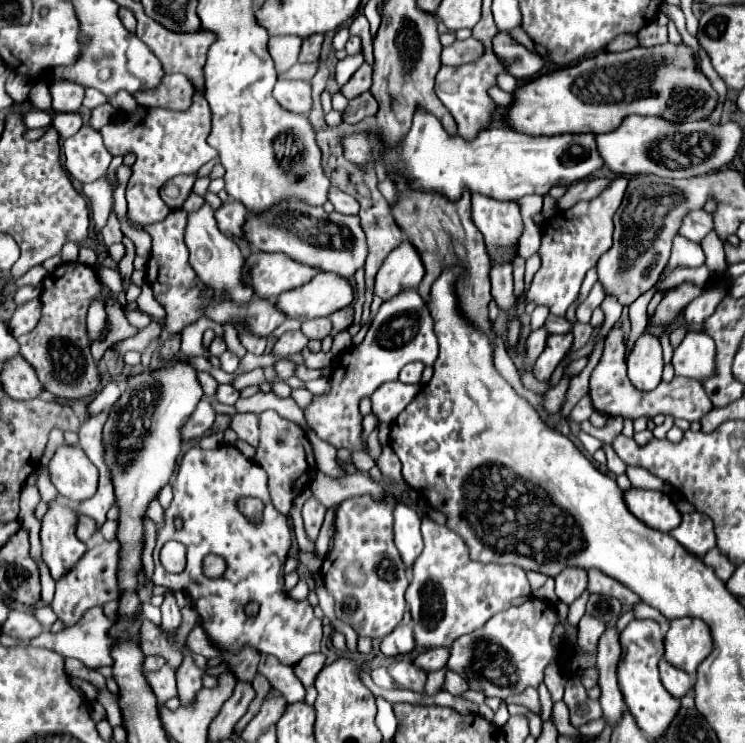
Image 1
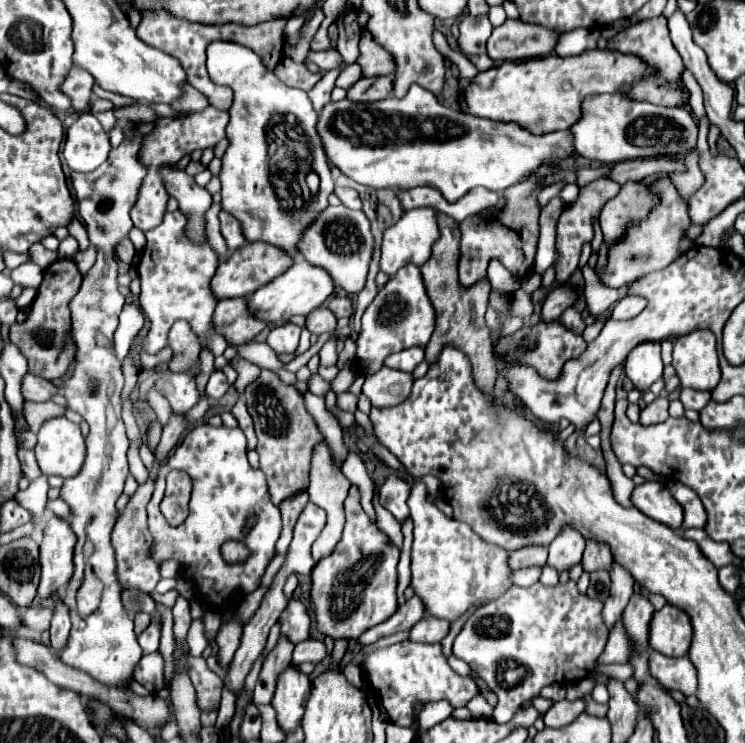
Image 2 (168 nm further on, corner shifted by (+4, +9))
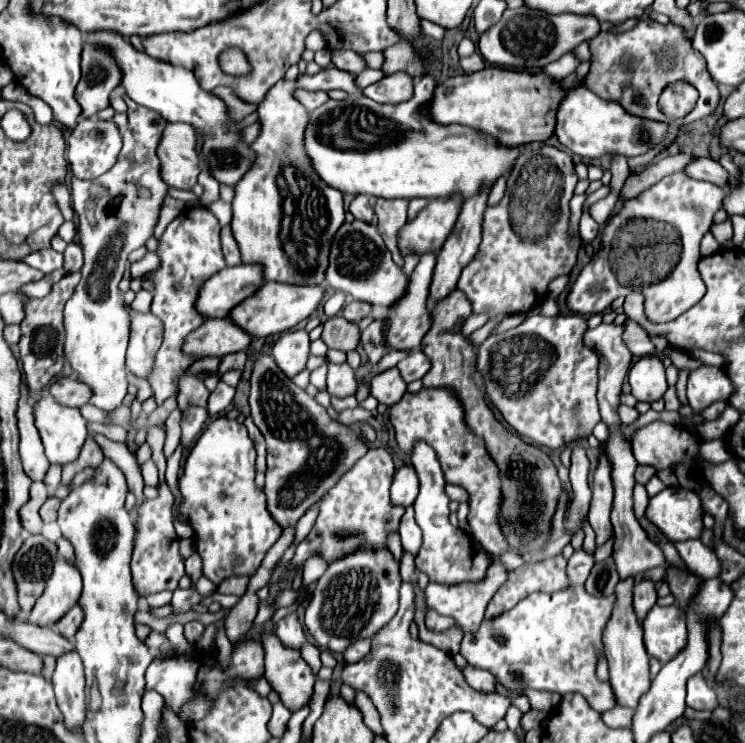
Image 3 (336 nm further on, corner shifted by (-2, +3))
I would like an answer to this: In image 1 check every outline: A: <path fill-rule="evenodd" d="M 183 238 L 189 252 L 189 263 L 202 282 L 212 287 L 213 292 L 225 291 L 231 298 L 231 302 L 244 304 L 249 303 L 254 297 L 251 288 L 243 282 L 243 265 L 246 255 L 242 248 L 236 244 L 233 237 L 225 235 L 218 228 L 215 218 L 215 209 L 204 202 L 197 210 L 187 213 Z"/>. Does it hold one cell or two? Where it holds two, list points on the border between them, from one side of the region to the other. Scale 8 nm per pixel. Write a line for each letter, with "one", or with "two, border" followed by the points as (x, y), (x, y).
A: one

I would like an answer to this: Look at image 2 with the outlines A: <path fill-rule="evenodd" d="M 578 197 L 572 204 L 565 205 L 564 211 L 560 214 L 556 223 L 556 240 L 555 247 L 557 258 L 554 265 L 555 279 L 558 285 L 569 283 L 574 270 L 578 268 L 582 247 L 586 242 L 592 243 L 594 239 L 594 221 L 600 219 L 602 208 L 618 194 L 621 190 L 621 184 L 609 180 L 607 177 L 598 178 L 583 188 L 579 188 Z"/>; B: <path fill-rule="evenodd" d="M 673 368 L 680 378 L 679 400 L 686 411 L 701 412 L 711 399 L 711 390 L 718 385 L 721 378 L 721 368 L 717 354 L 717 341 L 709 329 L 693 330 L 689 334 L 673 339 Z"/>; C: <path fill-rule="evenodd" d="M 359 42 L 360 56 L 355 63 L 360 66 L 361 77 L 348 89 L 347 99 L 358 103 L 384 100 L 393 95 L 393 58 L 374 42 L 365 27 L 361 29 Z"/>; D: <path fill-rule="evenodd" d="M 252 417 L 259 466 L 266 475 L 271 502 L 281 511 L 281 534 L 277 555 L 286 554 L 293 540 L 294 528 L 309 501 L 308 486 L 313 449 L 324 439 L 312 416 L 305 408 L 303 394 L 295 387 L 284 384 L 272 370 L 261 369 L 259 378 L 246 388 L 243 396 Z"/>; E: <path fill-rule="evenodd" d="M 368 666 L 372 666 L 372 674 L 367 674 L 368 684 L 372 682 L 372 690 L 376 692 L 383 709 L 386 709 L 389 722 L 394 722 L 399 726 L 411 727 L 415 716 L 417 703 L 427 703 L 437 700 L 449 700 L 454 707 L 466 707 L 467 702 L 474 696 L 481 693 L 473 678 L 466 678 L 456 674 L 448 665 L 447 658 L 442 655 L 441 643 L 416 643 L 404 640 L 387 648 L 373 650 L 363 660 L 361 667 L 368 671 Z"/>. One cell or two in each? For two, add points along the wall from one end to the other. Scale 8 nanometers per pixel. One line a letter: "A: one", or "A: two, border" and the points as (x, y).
A: one
B: two, border (682, 387), (686, 386), (688, 388), (710, 391)
C: two, border (391, 74), (375, 75), (360, 77)
D: two, border (306, 490), (304, 489), (287, 497), (278, 505)
E: one

